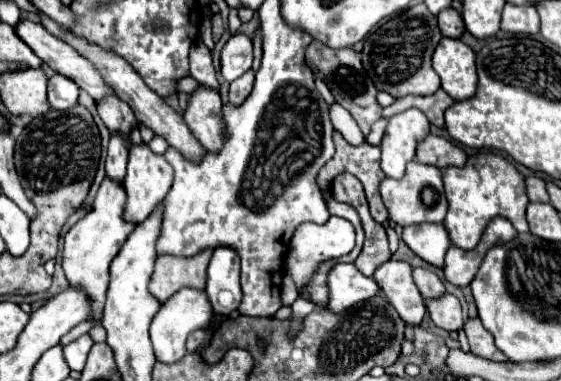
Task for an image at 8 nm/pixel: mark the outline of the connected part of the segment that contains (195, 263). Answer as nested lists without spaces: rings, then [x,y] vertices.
[[[206,249],[192,259],[162,255],[156,259],[156,267],[148,285],[148,291],[160,301],[166,303],[176,291],[184,287],[206,289],[206,267],[212,257],[212,251]]]

